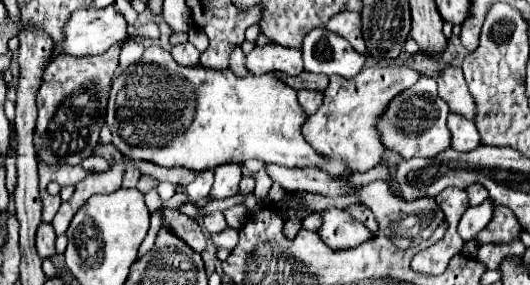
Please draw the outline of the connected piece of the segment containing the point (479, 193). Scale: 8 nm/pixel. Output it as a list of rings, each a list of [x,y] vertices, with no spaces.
[[[478,183],[474,187],[468,187],[466,193],[468,193],[468,199],[470,199],[470,205],[480,205],[480,203],[484,203],[488,199],[486,189],[478,187]]]

